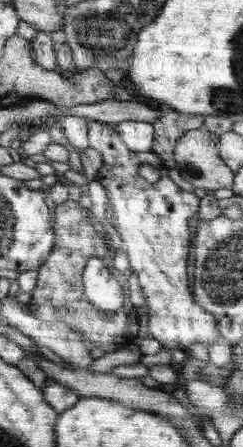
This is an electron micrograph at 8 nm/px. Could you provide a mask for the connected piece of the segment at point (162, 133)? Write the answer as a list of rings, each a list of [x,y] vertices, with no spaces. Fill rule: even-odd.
[[[164,103],[158,106],[158,110],[160,116],[153,123],[155,135],[151,150],[173,168],[175,141],[187,131],[202,128],[206,116],[185,115]]]

